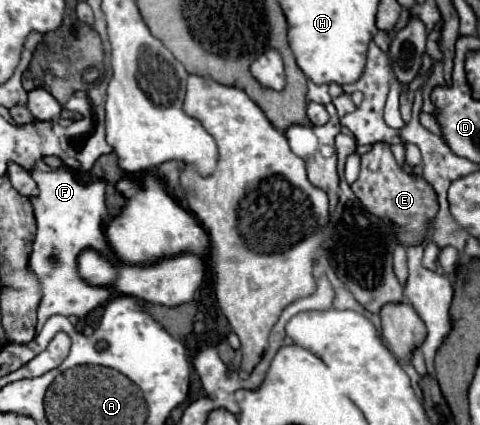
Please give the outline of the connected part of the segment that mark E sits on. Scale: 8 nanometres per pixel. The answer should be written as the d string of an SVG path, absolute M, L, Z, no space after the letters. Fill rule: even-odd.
M382 142L374 144L372 150L362 156L360 178L352 184L352 192L356 194L356 198L362 202L362 206L370 214L396 222L396 234L404 234L404 236L400 236L404 246L420 244L424 240L428 220L434 218L438 212L436 192L432 190L432 186L422 178L406 174L396 164L396 160L390 152L390 146L382 144Z

